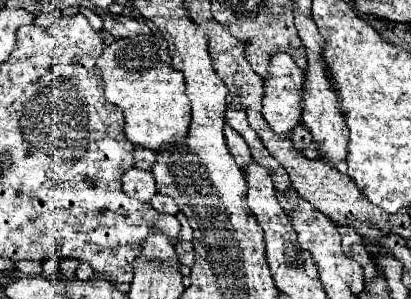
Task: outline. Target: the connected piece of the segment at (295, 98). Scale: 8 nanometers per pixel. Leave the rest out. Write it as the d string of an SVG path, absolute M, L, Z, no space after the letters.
M276 53L270 59L270 77L264 81L264 101L262 101L262 115L272 127L274 133L282 137L290 137L294 127L302 123L302 101L304 101L304 81L306 73L294 63L288 53Z

